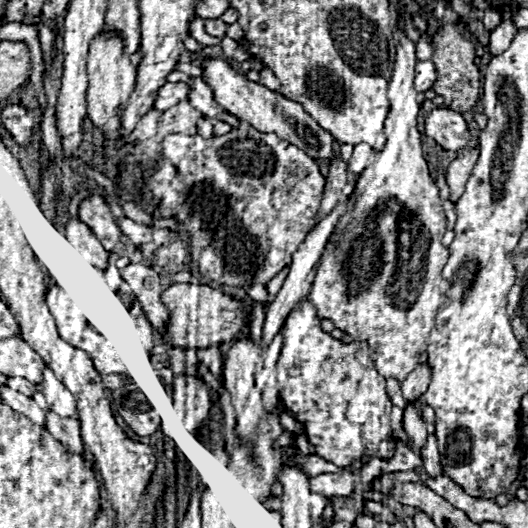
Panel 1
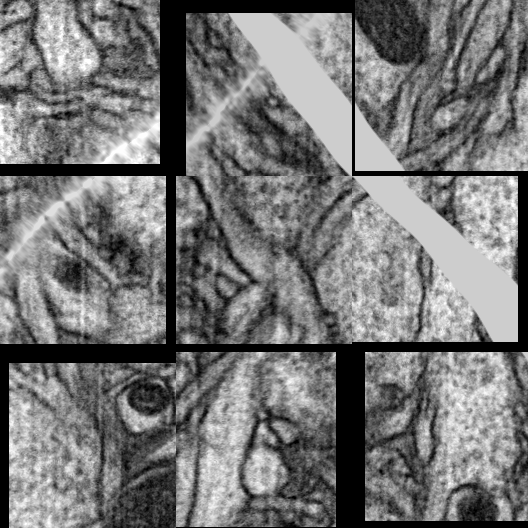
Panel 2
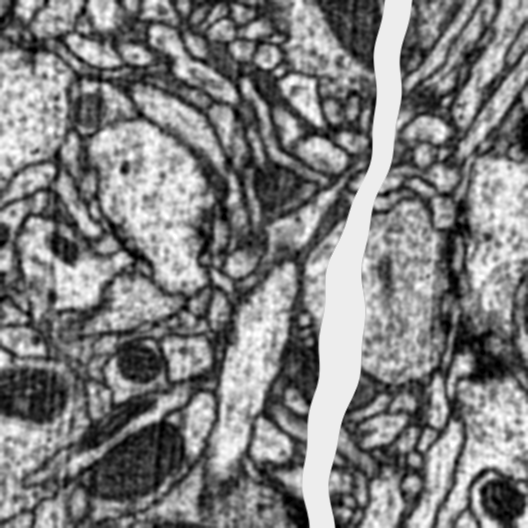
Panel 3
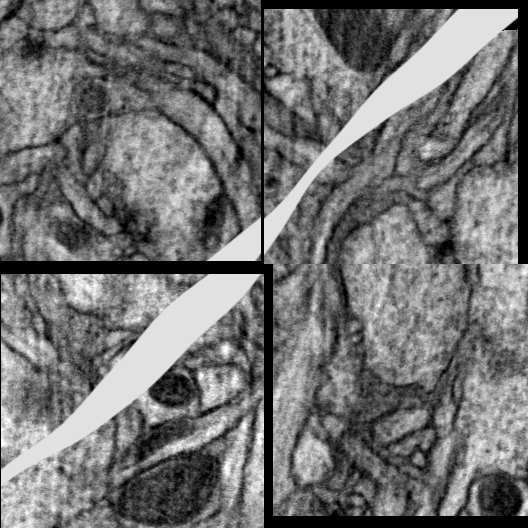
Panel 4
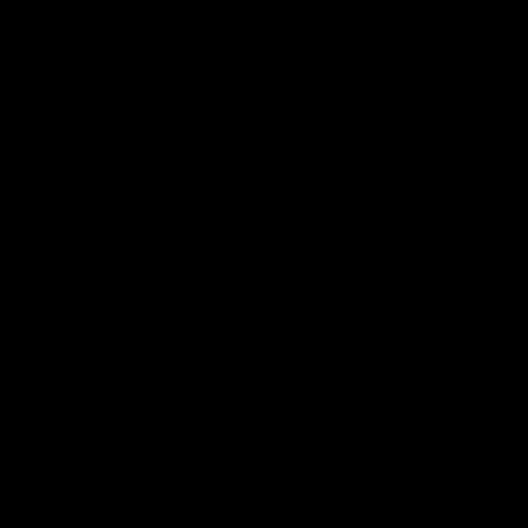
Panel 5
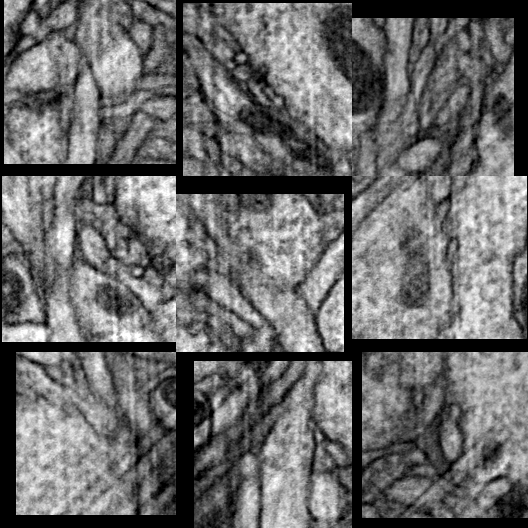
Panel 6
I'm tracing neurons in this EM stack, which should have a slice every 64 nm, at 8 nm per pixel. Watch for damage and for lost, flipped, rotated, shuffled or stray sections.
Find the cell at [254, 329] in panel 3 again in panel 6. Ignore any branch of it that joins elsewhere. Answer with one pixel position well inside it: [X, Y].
[285, 462]

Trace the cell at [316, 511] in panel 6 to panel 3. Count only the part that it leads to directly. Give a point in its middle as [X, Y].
[273, 446]

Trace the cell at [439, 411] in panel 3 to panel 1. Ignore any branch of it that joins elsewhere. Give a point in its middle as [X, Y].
[429, 454]

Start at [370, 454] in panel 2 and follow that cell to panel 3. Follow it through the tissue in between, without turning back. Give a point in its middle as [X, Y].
[406, 443]

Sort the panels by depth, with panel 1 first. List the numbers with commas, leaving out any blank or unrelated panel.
1, 6, 2, 4, 3

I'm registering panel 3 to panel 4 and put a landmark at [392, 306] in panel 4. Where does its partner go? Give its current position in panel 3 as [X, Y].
[386, 306]

